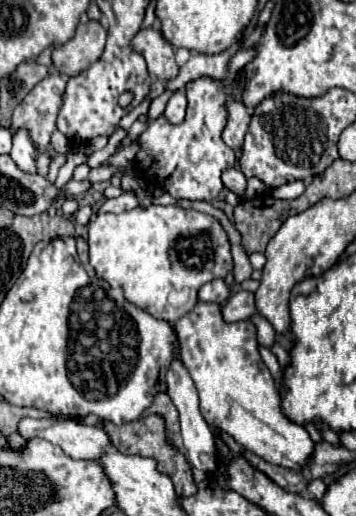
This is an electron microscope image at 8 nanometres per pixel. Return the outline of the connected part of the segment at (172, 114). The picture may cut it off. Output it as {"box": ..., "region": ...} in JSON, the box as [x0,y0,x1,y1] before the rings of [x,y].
{"box":[163,90,187,124],"region":[[[179,90],[179,92],[175,92],[175,94],[169,98],[163,116],[165,116],[171,124],[181,124],[183,118],[185,118],[185,110],[187,110],[187,98],[185,98],[183,90]]]}

